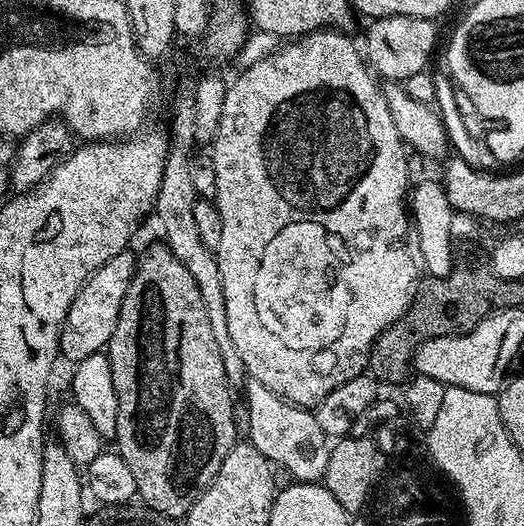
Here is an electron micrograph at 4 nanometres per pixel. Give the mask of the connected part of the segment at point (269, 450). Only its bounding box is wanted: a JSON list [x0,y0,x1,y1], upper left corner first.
[247,390,325,485]

